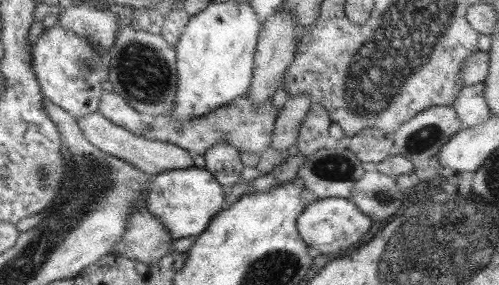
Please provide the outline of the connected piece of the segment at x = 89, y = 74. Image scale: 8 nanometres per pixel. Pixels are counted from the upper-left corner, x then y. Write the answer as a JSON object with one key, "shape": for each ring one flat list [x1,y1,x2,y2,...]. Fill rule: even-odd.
{"shape":[[55,25,36,38,36,42,30,46,30,53,32,73,44,100,52,102,75,119,99,108,100,94,103,92,100,83,107,78,107,69,93,44]]}

